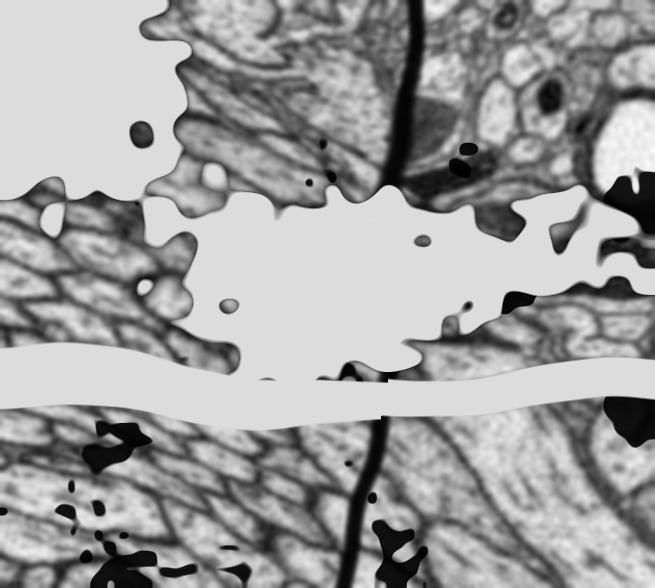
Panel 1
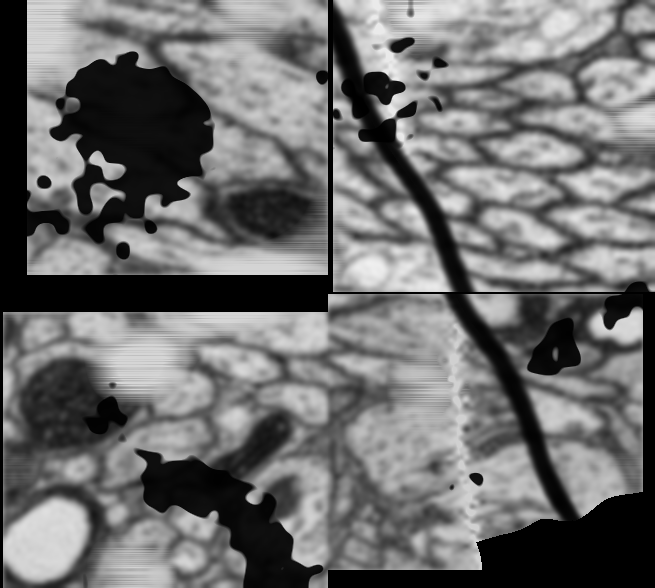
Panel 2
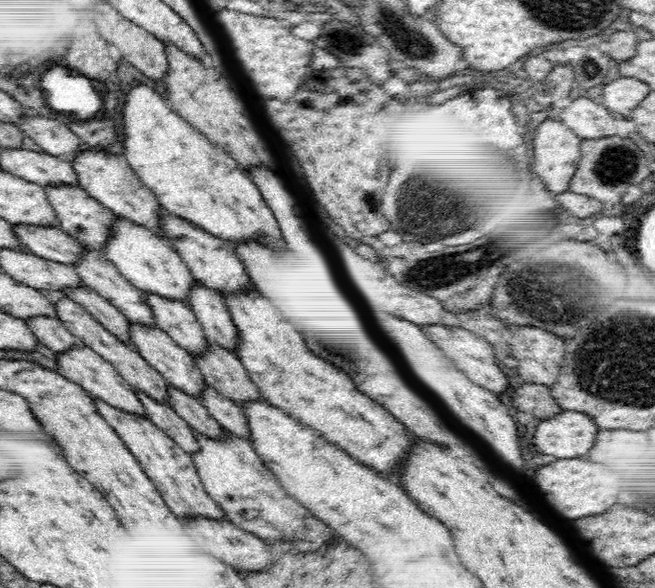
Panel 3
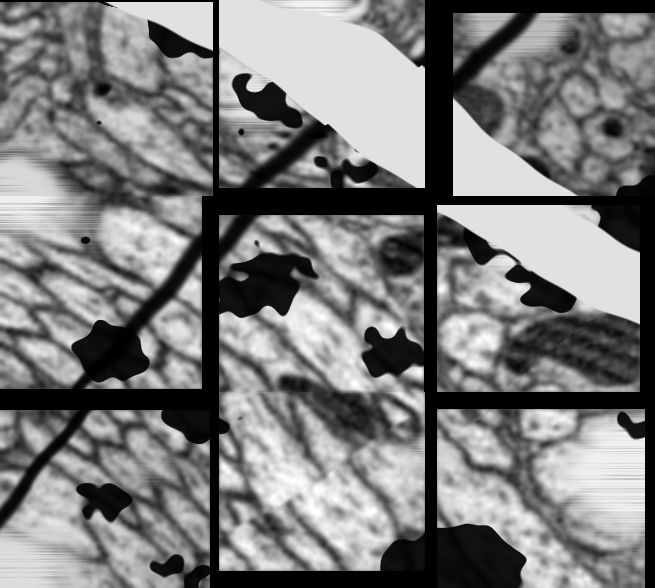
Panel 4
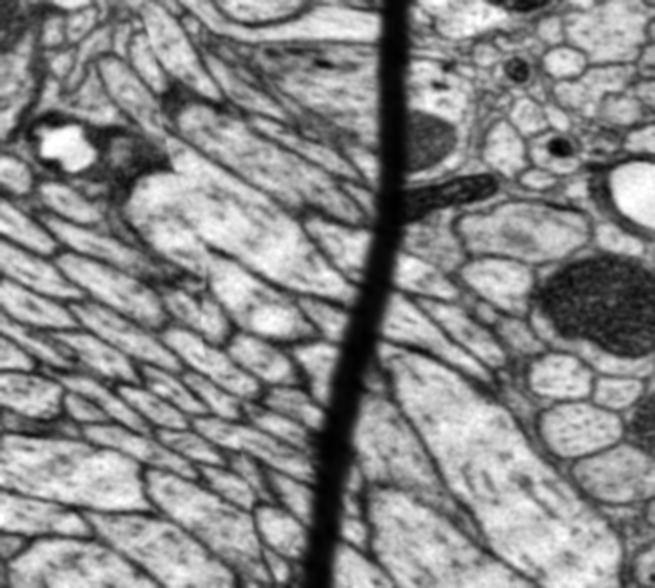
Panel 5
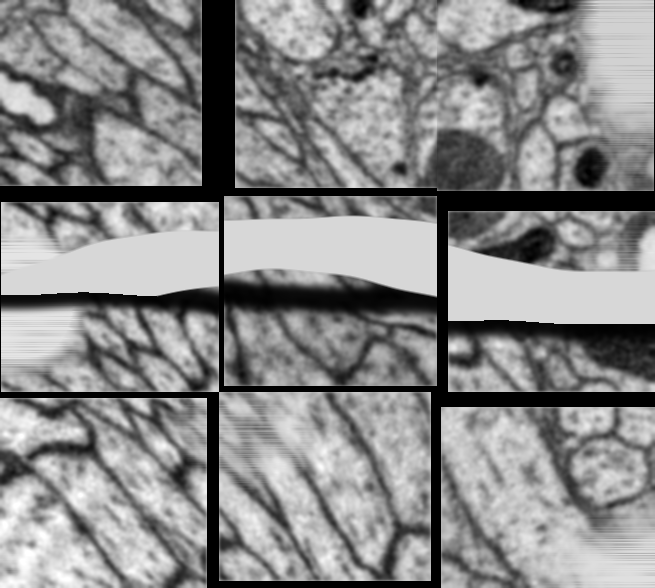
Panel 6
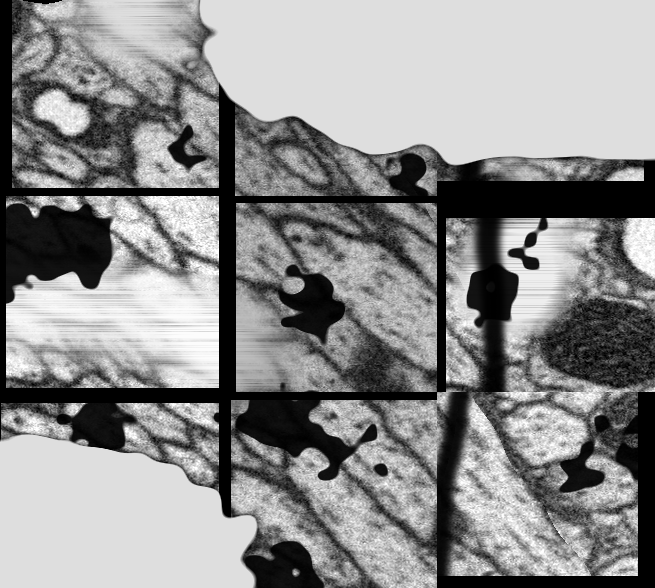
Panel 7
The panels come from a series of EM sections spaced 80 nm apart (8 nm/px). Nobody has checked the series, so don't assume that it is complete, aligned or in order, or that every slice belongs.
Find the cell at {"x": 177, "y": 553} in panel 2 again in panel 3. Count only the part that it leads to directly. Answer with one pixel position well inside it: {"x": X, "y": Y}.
{"x": 589, "y": 121}

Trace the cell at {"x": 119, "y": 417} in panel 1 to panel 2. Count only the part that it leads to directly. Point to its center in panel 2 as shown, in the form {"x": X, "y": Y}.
{"x": 467, "y": 122}

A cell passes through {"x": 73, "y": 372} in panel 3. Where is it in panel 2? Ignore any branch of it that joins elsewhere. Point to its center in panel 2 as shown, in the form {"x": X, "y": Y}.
{"x": 408, "y": 71}

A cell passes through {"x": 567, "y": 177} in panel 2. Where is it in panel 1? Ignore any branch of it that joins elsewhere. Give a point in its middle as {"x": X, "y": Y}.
{"x": 17, "y": 283}

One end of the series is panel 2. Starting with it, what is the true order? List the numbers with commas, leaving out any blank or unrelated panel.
2, 4, 5, 1, 6, 7, 3

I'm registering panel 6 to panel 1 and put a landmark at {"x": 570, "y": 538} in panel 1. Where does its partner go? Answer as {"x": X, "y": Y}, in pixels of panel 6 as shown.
{"x": 543, "y": 542}

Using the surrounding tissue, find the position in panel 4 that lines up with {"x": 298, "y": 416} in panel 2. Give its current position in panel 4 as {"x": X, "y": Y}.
{"x": 363, "y": 253}

